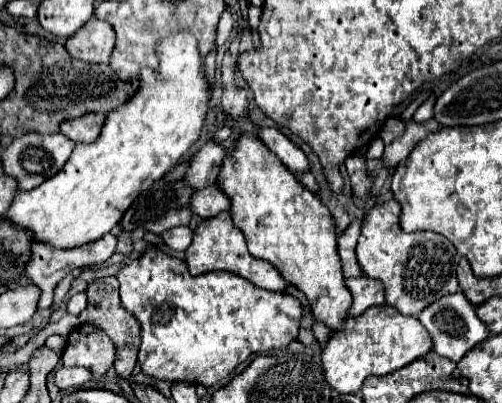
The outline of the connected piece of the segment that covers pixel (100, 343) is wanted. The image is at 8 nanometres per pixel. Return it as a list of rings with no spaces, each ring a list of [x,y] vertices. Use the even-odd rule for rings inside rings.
[[[80,324],[68,334],[66,350],[62,352],[64,366],[82,366],[92,372],[94,378],[100,378],[108,372],[108,334],[94,324]]]

